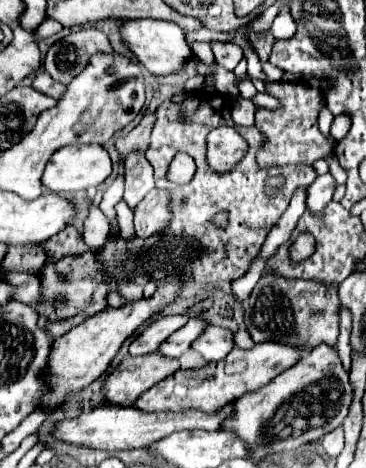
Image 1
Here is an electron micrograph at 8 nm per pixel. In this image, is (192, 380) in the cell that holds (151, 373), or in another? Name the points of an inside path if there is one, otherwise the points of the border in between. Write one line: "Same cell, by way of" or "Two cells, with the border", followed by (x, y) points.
Two cells, with the border (135, 405), (136, 400), (146, 390), (165, 380), (169, 375), (181, 370)

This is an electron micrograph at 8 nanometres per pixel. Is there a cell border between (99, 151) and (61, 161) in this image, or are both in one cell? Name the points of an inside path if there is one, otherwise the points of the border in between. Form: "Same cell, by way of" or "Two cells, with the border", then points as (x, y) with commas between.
Same cell, by way of (80, 161)

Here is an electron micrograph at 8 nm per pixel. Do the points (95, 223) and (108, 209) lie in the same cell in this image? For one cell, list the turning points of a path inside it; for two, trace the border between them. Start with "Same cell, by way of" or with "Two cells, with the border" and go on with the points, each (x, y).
Two cells, with the border (99, 206), (100, 210), (106, 215), (106, 218), (108, 219), (110, 225), (109, 241)

